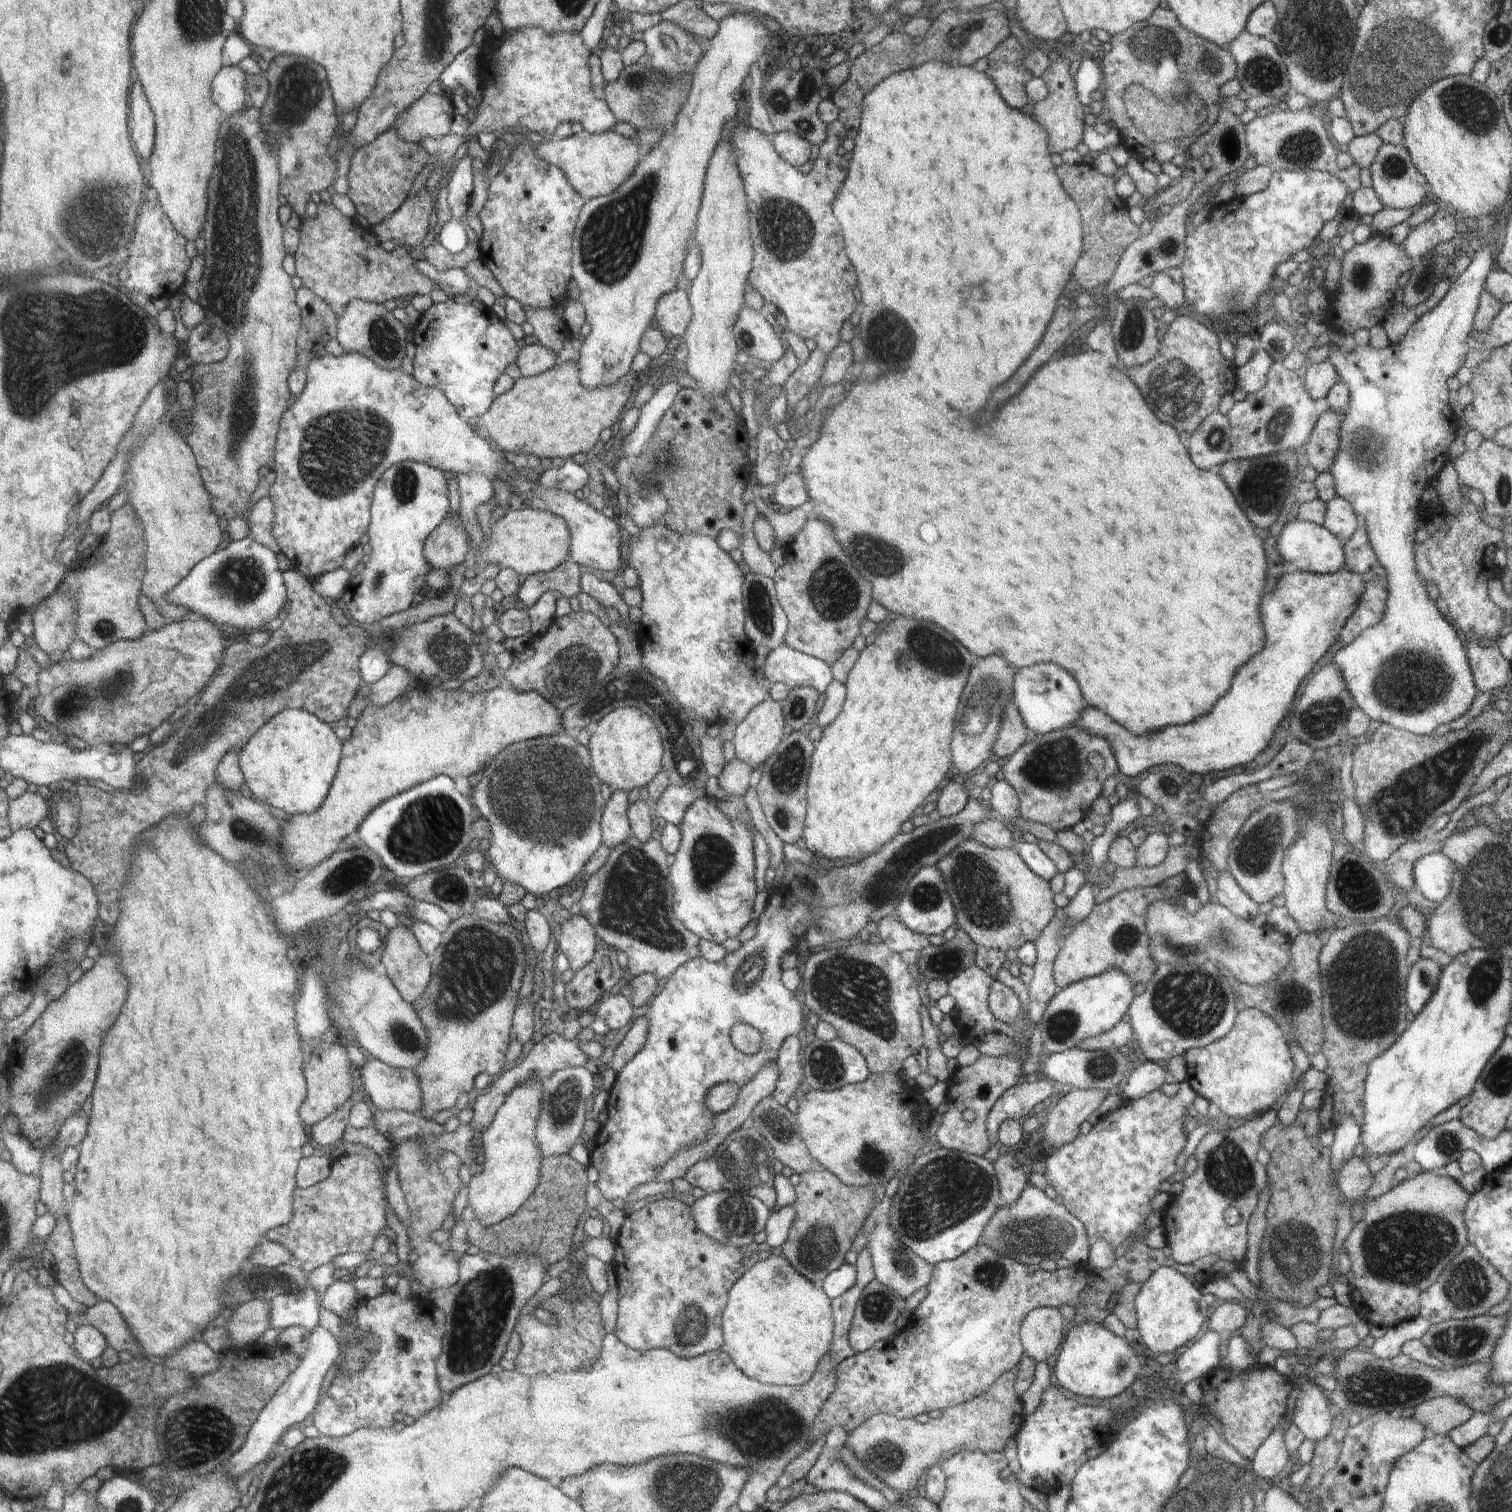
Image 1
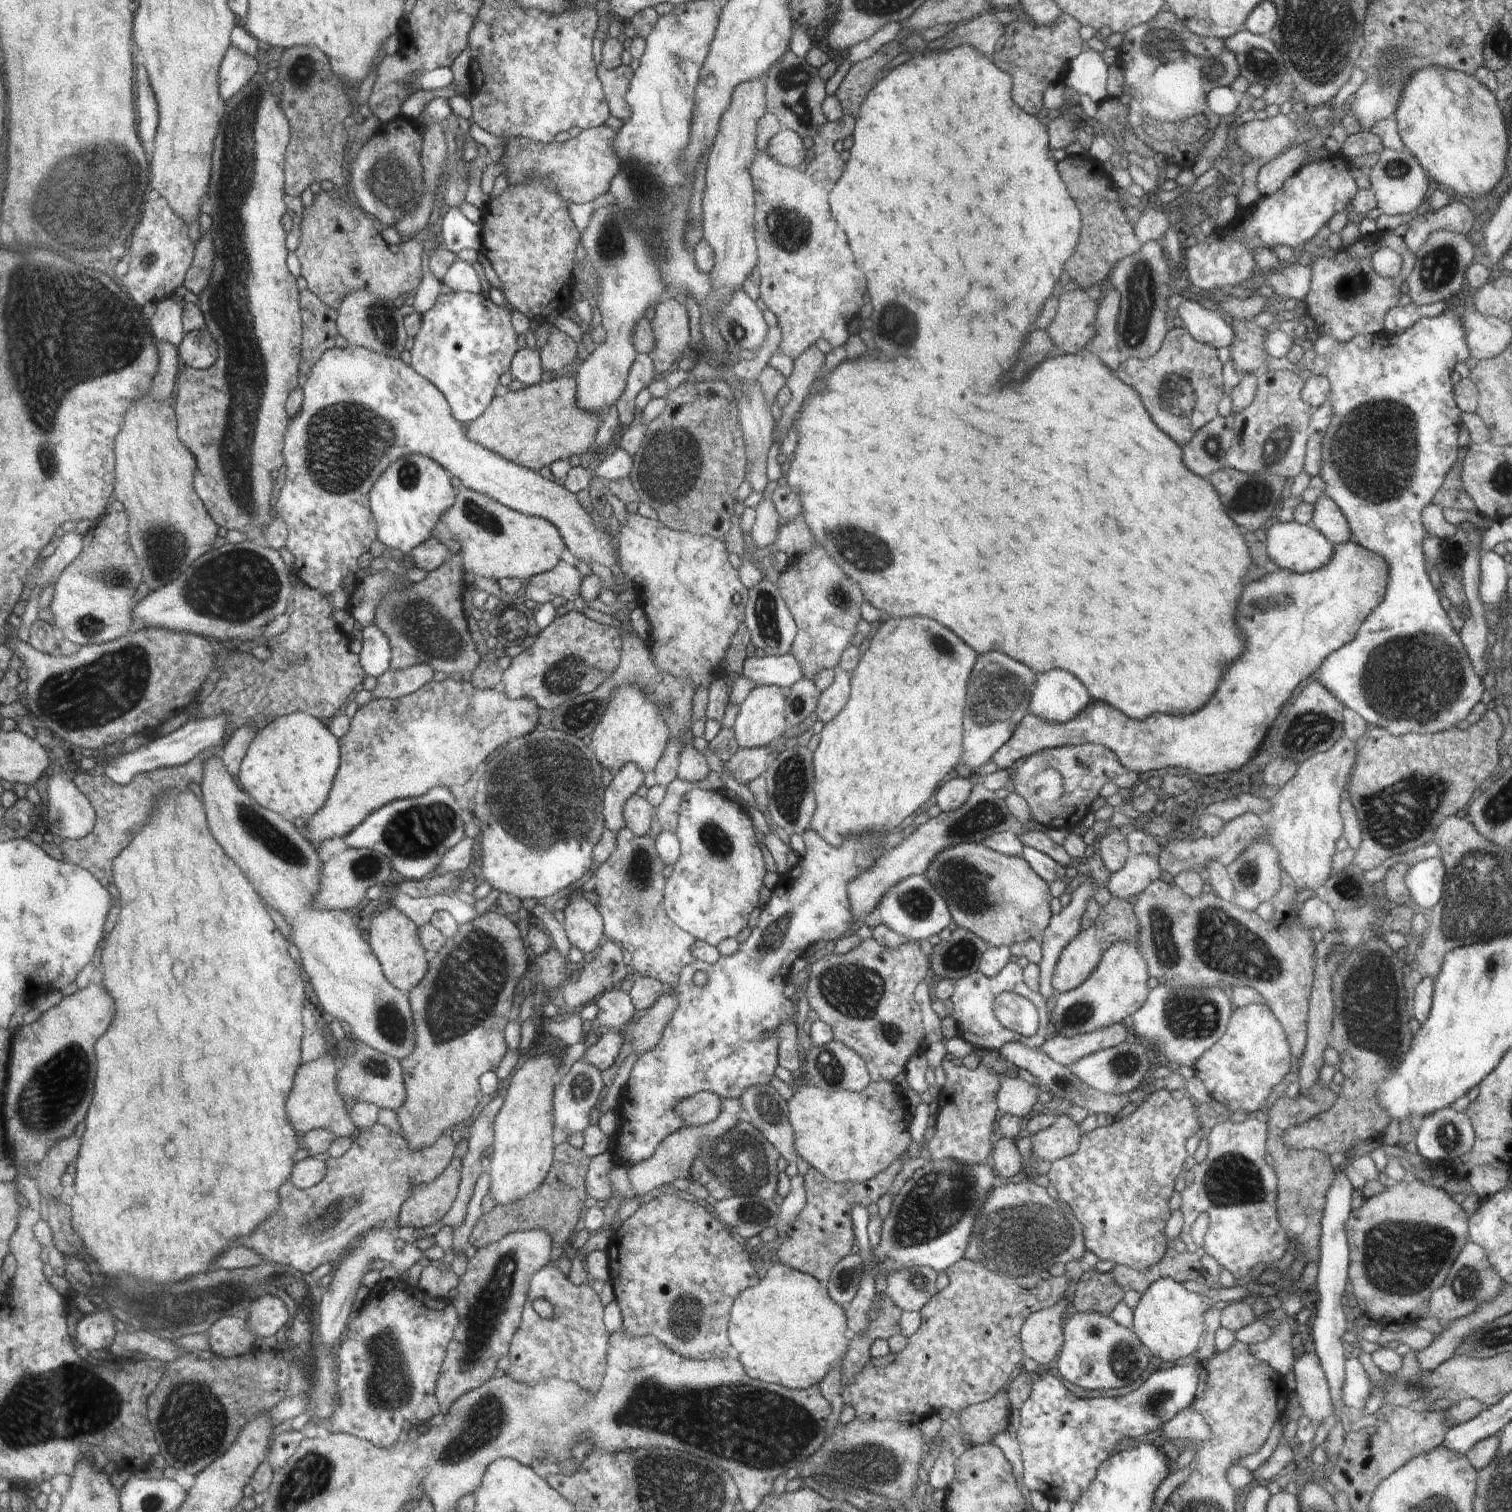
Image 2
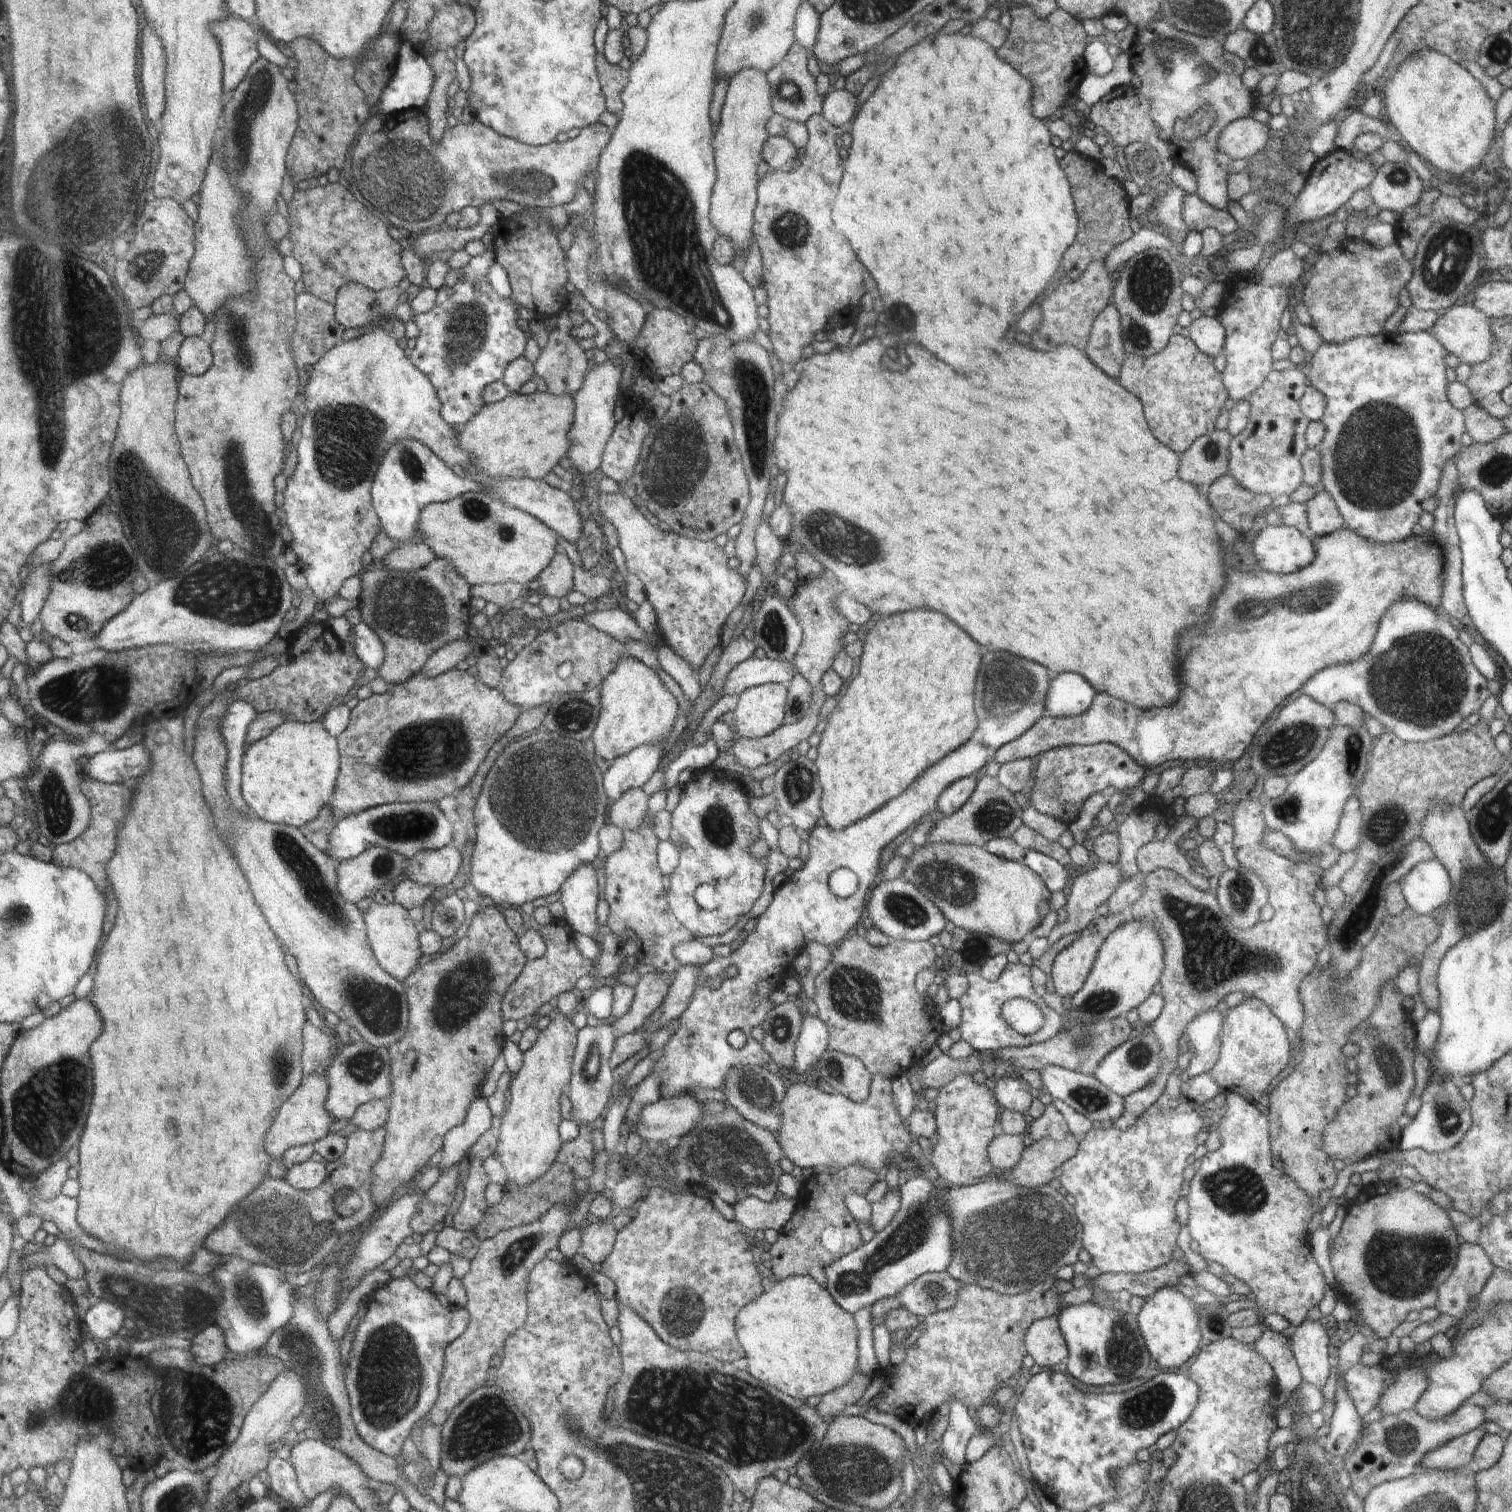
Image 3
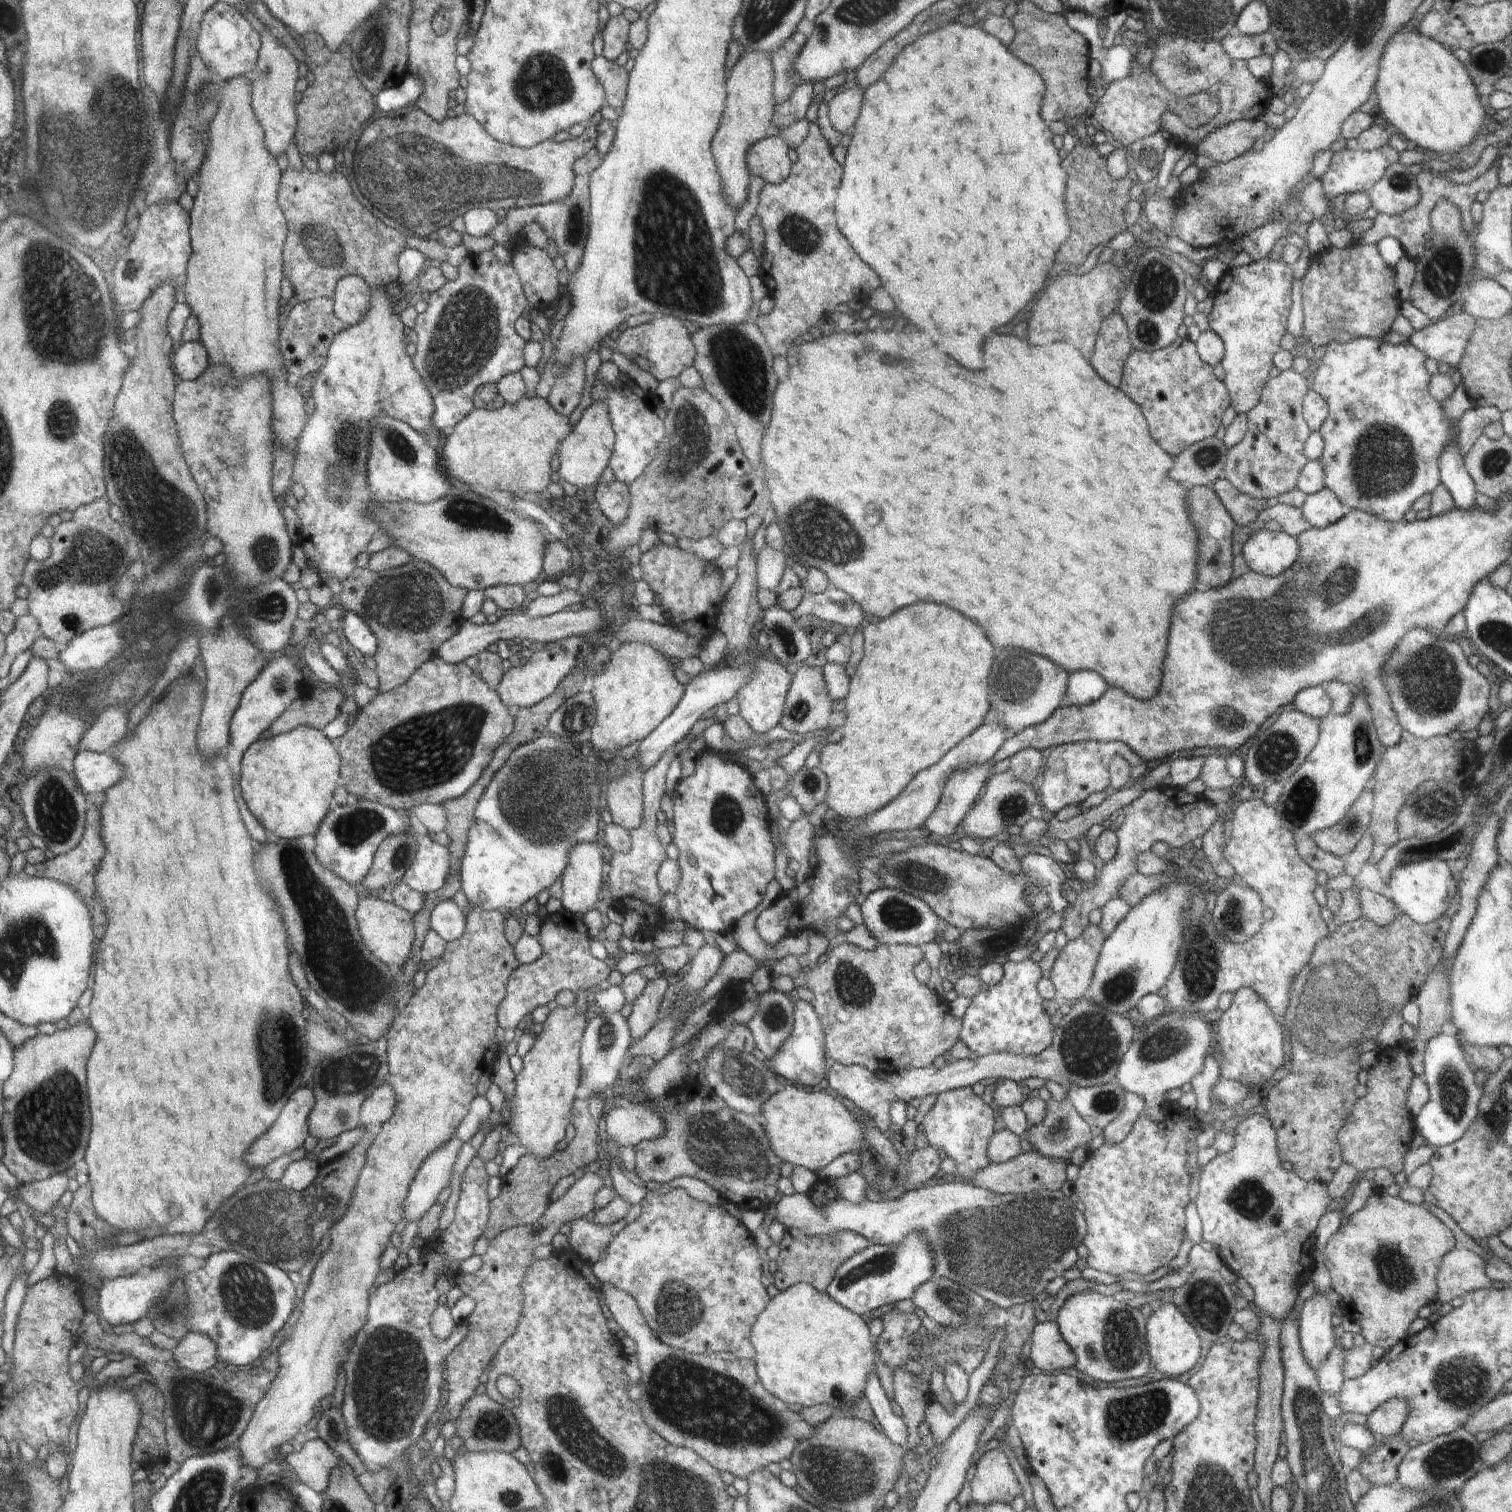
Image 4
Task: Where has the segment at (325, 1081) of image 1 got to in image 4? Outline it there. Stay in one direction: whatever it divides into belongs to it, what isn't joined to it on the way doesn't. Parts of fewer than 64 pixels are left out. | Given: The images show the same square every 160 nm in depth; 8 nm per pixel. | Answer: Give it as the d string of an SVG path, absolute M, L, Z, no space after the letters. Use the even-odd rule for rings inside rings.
M310 1086L299 1088L298 1092L291 1094L291 1098L283 1108L282 1114L276 1119L274 1126L270 1128L256 1142L248 1148L246 1154L244 1154L244 1162L251 1166L251 1168L264 1168L267 1164L270 1164L274 1159L281 1157L282 1155L288 1155L292 1150L301 1148L304 1146L306 1138L310 1134L310 1129L307 1125L307 1120L310 1118L311 1111L315 1106L315 1093Z

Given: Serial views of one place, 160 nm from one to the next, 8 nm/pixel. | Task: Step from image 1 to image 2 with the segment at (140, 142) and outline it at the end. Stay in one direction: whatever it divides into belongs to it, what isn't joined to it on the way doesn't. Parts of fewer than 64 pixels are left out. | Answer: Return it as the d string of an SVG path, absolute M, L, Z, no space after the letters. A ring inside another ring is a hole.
M140 64L140 136L144 136L146 142L152 142L156 138L160 126L159 98L150 78L151 72L147 64Z

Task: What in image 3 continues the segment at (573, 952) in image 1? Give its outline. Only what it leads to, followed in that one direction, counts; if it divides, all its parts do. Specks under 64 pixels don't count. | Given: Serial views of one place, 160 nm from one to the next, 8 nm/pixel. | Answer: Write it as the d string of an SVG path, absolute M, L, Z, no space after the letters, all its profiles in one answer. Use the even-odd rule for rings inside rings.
M580 863L560 891L565 920L574 934L596 938L596 902L599 881L592 863Z

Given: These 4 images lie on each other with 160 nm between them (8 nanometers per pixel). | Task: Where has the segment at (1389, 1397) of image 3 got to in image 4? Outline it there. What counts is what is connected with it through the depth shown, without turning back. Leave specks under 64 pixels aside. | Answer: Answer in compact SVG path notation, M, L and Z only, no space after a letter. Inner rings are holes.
M1390 1399L1375 1408L1364 1424L1379 1439L1398 1436L1408 1416L1408 1403L1404 1399Z

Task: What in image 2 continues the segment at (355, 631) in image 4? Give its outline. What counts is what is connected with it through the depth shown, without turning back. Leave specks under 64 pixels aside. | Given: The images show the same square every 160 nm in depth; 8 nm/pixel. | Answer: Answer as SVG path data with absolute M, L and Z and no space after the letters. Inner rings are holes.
M368 625L361 628L363 643L359 644L360 664L368 676L378 678L391 664L391 646L385 632L378 626Z

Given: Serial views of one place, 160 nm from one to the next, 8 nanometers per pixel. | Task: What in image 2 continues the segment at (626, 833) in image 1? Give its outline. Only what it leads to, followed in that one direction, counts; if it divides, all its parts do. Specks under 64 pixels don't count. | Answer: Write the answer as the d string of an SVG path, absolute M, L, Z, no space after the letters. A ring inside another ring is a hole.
M628 763L618 772L614 772L614 778L603 795L606 797L604 802L607 812L607 827L615 833L624 826L624 803L638 790L642 780L644 780L644 774L634 763Z

